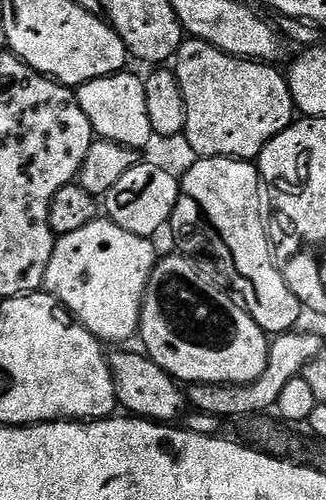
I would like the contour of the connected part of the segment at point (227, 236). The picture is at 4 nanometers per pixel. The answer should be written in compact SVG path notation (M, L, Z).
M199 158L179 183L179 199L174 212L171 213L169 231L171 230L176 244L179 245L176 247L188 258L200 263L212 262L219 269L218 277L251 313L263 333L274 336L294 331L298 327L295 325L299 322L299 313L304 313L305 307L299 303L289 284L285 284L281 272L275 266L271 242L267 239L265 215L261 212L257 200L259 178L259 168L254 161L241 158Z

